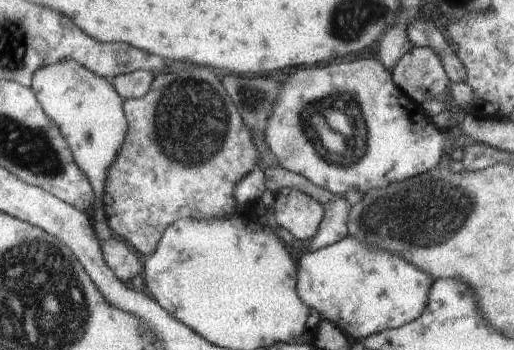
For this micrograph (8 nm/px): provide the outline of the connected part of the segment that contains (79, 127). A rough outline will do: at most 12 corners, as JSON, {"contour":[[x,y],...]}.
{"contour":[[76,61],[31,89],[103,198],[128,130],[110,80]]}

